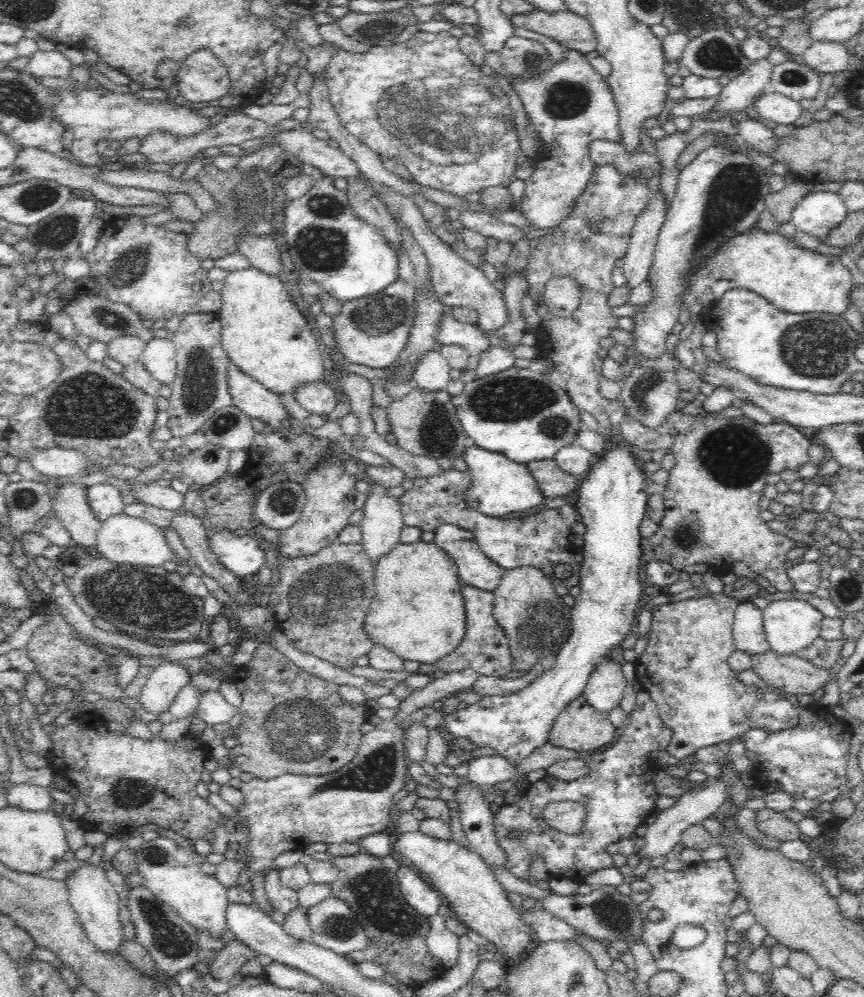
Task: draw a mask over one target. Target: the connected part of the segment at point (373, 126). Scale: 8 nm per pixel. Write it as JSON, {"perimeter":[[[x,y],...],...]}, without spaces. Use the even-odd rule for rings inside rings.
{"perimeter":[[[300,17],[292,19],[296,40],[304,42],[308,48],[326,45],[332,49],[332,56],[328,62],[324,74],[325,86],[328,88],[330,104],[337,113],[342,127],[353,138],[360,143],[366,144],[368,148],[382,157],[390,157],[400,162],[410,173],[412,181],[425,187],[432,187],[442,192],[448,192],[454,196],[464,197],[472,192],[480,192],[485,188],[507,186],[510,177],[518,170],[519,153],[521,152],[520,138],[515,128],[515,120],[508,96],[506,96],[496,82],[487,74],[484,75],[479,66],[476,66],[464,53],[460,46],[459,39],[454,37],[449,30],[440,32],[418,31],[408,42],[392,43],[391,46],[383,47],[380,45],[371,46],[370,50],[364,52],[348,52],[340,44],[326,42],[319,33],[319,25],[314,17]]]}

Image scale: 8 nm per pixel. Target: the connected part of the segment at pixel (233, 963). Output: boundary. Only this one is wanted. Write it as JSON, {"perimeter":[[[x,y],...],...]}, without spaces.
{"perimeter":[[[230,940],[225,942],[223,948],[210,963],[209,973],[214,980],[230,981],[237,973],[240,973],[243,964],[256,958],[257,955],[253,954],[251,948],[242,941]]]}

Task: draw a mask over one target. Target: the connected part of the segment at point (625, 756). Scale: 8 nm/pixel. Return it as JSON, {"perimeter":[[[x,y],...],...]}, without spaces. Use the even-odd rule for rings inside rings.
{"perimeter":[[[637,688],[636,706],[629,716],[629,722],[621,730],[612,747],[599,753],[583,755],[584,762],[588,767],[586,776],[571,781],[546,776],[532,784],[527,791],[524,791],[523,797],[516,804],[503,805],[499,808],[494,819],[495,833],[498,841],[500,841],[500,847],[508,855],[505,868],[511,873],[525,880],[530,876],[528,860],[535,855],[540,855],[545,860],[551,877],[566,878],[575,883],[583,882],[593,872],[614,867],[613,856],[606,851],[606,848],[620,842],[620,840],[630,839],[630,834],[644,823],[646,817],[653,814],[657,808],[656,800],[660,794],[656,791],[656,785],[654,785],[652,778],[654,778],[659,767],[652,754],[656,754],[660,750],[666,751],[673,733],[662,723],[660,712],[652,698],[639,688]],[[566,801],[584,805],[584,812],[586,813],[584,824],[582,824],[580,832],[576,832],[576,834],[566,834],[552,828],[543,816],[543,810],[548,804]]]}

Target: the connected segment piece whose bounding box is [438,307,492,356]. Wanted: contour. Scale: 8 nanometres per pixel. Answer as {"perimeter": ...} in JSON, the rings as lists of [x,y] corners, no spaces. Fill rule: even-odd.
{"perimeter":[[[451,307],[445,308],[439,332],[440,345],[462,346],[469,352],[469,356],[480,356],[492,347],[488,335],[483,334],[477,325],[456,322],[450,310]]]}

